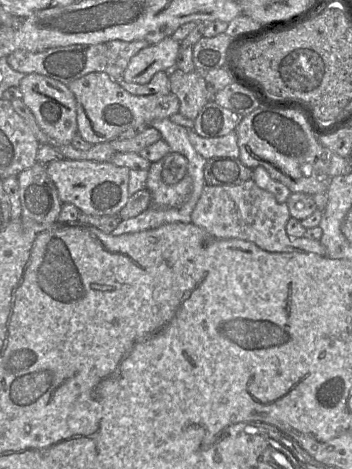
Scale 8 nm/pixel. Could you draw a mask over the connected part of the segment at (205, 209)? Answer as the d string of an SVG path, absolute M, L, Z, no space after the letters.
M250 179L236 186L205 185L191 213L191 223L203 228L216 239L240 239L256 244L273 253L297 252L326 255L319 240L292 237L286 232L286 223L291 217L288 205L277 202L270 192L258 187Z

